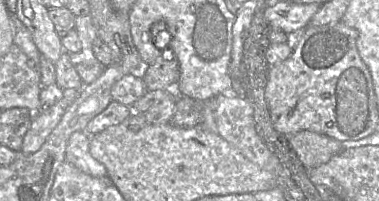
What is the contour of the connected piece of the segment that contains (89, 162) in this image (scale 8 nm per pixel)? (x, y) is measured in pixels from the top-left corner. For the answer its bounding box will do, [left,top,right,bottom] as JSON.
[65,132,107,177]

